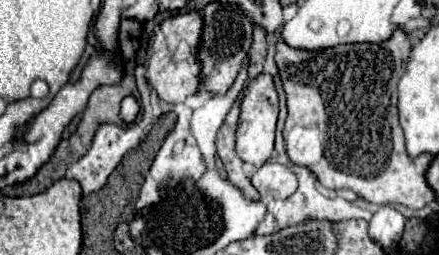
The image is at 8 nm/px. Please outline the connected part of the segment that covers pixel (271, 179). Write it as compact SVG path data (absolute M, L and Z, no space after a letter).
M264 164L252 176L252 186L262 198L288 198L296 192L296 176L282 164Z

